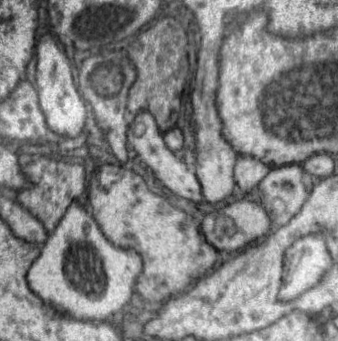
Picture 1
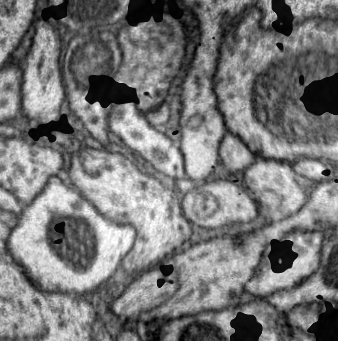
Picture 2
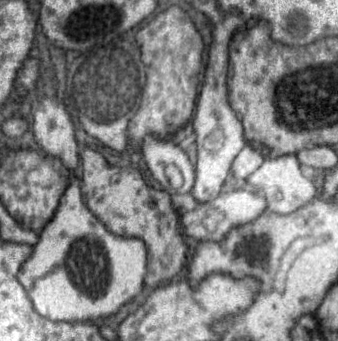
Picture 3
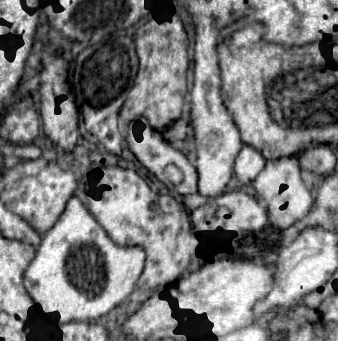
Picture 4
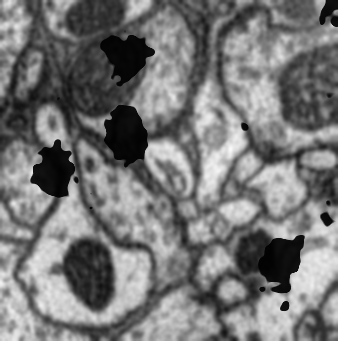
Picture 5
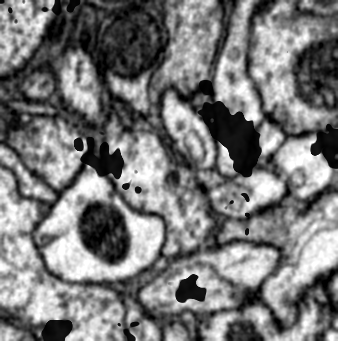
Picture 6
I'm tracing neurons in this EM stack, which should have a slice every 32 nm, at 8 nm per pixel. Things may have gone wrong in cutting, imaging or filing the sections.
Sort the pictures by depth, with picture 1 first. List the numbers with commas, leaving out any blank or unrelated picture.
1, 2, 4, 6, 3, 5

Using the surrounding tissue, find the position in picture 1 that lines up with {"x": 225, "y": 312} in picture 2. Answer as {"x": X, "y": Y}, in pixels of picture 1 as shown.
{"x": 258, "y": 332}

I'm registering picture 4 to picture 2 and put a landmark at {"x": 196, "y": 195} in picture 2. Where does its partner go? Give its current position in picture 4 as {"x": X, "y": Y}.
{"x": 209, "y": 208}

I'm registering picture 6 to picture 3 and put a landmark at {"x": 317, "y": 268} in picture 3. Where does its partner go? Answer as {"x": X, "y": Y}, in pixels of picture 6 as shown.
{"x": 331, "y": 247}

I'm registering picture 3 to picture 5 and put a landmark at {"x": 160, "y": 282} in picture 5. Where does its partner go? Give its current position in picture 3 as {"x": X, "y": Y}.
{"x": 152, "y": 274}

